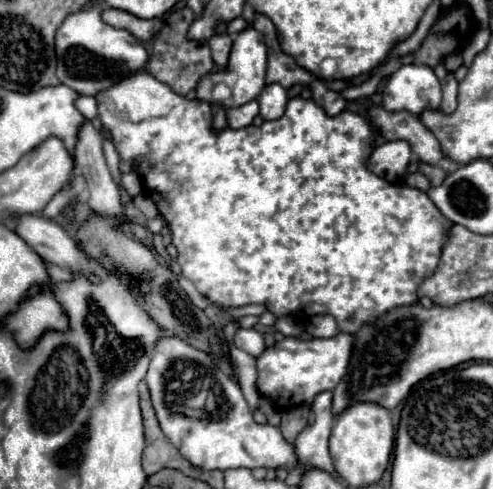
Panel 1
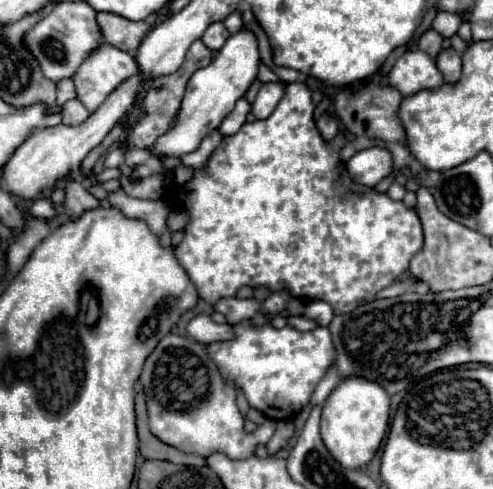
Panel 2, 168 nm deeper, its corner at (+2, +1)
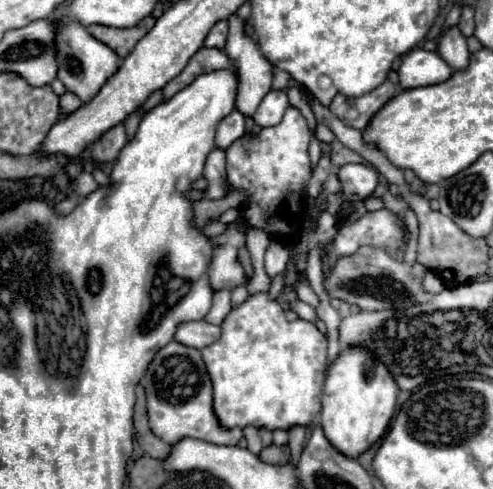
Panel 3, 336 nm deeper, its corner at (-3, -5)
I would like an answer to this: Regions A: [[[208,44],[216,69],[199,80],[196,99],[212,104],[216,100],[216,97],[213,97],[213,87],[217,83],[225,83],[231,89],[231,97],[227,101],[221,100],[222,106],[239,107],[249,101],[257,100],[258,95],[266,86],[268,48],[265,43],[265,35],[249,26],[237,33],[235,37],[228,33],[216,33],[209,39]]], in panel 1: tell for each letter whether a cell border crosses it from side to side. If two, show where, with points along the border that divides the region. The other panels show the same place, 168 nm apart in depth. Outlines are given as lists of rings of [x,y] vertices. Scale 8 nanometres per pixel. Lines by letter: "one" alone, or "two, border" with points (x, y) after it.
A: two, border (234, 37), (226, 66), (223, 69), (216, 69)

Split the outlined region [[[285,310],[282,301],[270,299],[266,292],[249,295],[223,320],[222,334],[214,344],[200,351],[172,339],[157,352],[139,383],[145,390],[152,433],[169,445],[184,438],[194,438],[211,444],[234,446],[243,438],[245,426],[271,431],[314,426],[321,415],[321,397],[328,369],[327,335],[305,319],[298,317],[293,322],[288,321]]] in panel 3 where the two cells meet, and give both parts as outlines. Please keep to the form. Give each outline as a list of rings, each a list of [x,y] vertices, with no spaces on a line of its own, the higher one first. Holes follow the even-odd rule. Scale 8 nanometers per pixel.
[[[259,292],[258,294],[249,295],[243,304],[240,304],[236,308],[233,308],[226,319],[223,320],[221,328],[222,334],[219,340],[214,344],[202,348],[201,354],[204,360],[205,366],[208,371],[208,375],[212,379],[213,391],[214,391],[214,413],[220,424],[224,428],[244,428],[245,426],[252,425],[255,428],[267,428],[268,430],[290,430],[293,426],[302,426],[310,428],[318,422],[318,417],[321,415],[321,397],[323,394],[324,381],[326,379],[327,367],[327,335],[324,335],[316,324],[308,322],[305,319],[298,319],[288,321],[285,314],[286,306],[282,304],[282,301],[277,299],[270,299],[266,292]]]
[[[172,339],[155,354],[139,385],[145,390],[150,430],[166,444],[174,445],[184,438],[194,438],[211,444],[234,446],[243,438],[242,428],[224,428],[214,413],[212,379],[200,350]]]

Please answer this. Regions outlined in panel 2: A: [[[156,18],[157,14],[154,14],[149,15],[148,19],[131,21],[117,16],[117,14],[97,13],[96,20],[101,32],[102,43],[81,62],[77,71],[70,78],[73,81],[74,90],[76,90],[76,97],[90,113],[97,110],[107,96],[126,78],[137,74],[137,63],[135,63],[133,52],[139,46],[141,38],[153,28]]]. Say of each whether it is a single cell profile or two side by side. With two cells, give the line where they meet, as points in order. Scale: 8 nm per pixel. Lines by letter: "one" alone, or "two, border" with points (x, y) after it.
A: two, border (102, 43), (106, 42), (132, 53)

